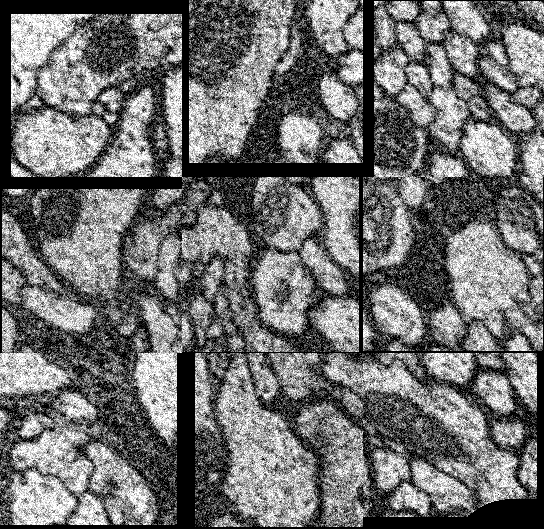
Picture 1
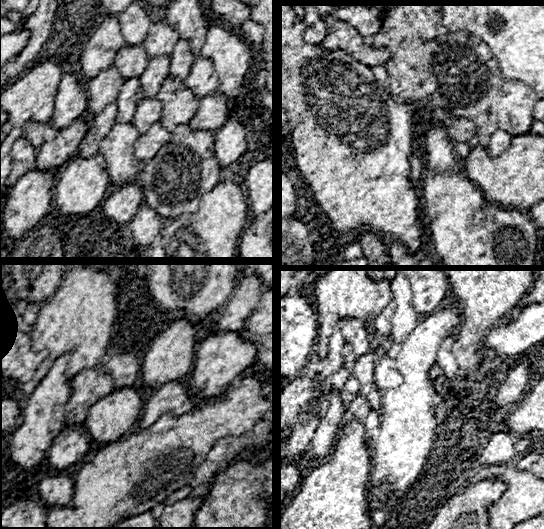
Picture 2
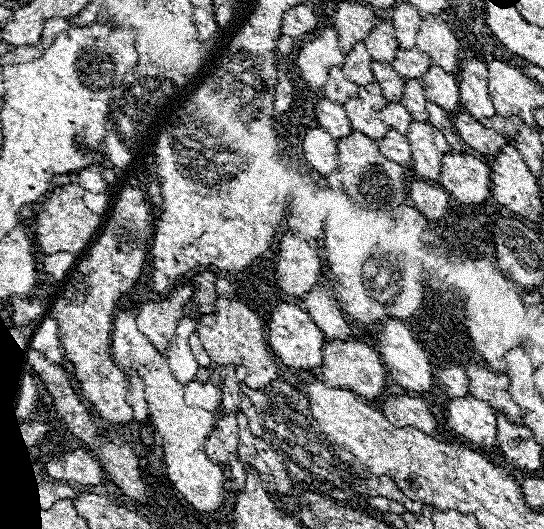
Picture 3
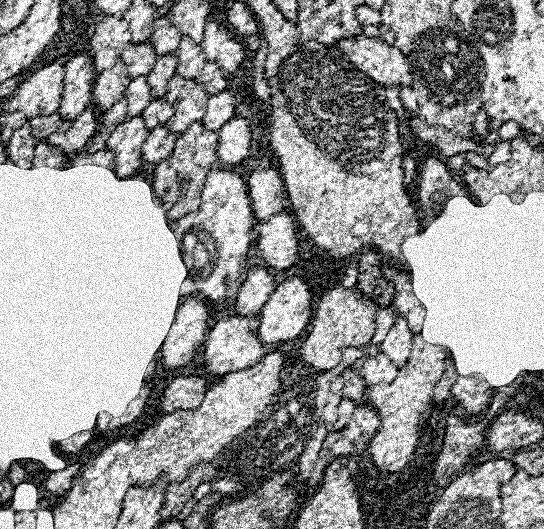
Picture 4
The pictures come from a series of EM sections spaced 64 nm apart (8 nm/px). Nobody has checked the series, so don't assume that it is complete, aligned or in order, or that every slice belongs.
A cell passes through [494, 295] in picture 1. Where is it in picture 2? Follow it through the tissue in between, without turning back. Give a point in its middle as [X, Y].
[80, 317]

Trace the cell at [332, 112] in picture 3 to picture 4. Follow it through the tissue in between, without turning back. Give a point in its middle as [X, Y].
[219, 108]

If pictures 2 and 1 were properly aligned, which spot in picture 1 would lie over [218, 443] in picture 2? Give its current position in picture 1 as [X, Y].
[362, 399]

